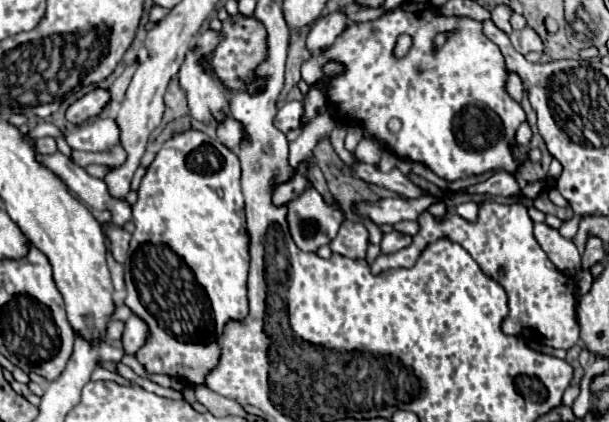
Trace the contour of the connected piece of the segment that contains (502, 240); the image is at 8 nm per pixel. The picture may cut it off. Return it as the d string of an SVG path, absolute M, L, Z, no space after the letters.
M483 202L479 206L477 222L467 222L457 214L447 214L445 220L437 222L429 212L419 216L419 232L413 238L413 244L395 252L377 256L371 264L371 272L379 274L389 268L411 268L419 254L435 240L447 238L461 244L481 270L497 280L509 296L509 316L503 322L503 332L513 336L539 336L543 344L553 348L569 350L579 340L579 326L575 314L575 280L567 274L561 274L547 254L541 250L539 242L533 236L533 222L527 216L527 208L521 204L497 204Z

